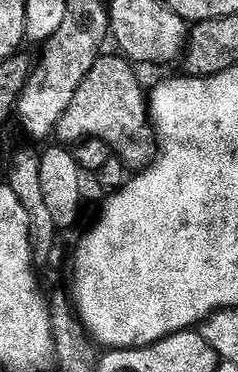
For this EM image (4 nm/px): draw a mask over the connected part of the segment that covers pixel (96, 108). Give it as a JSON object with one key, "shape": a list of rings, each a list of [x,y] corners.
{"shape":[[[102,56],[91,68],[91,72],[79,84],[75,100],[63,112],[55,131],[55,138],[61,144],[76,144],[82,138],[98,138],[107,144],[110,151],[130,171],[140,172],[155,157],[155,131],[149,116],[147,90],[137,79],[134,63],[124,56],[108,58]]]}

